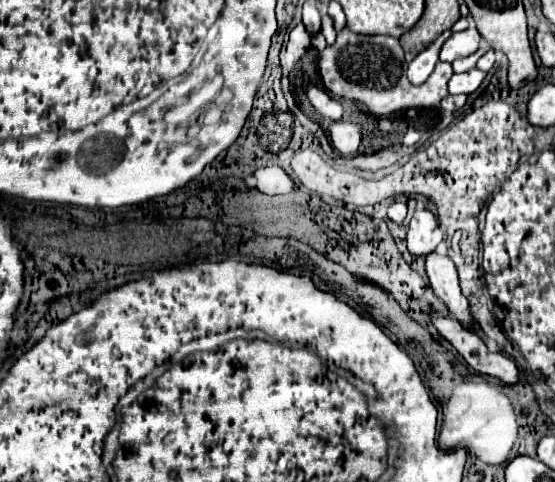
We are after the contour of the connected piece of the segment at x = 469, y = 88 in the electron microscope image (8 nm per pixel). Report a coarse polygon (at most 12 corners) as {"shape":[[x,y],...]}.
{"shape":[[476,67],[452,75],[448,91],[468,95],[480,87],[486,73]]}

